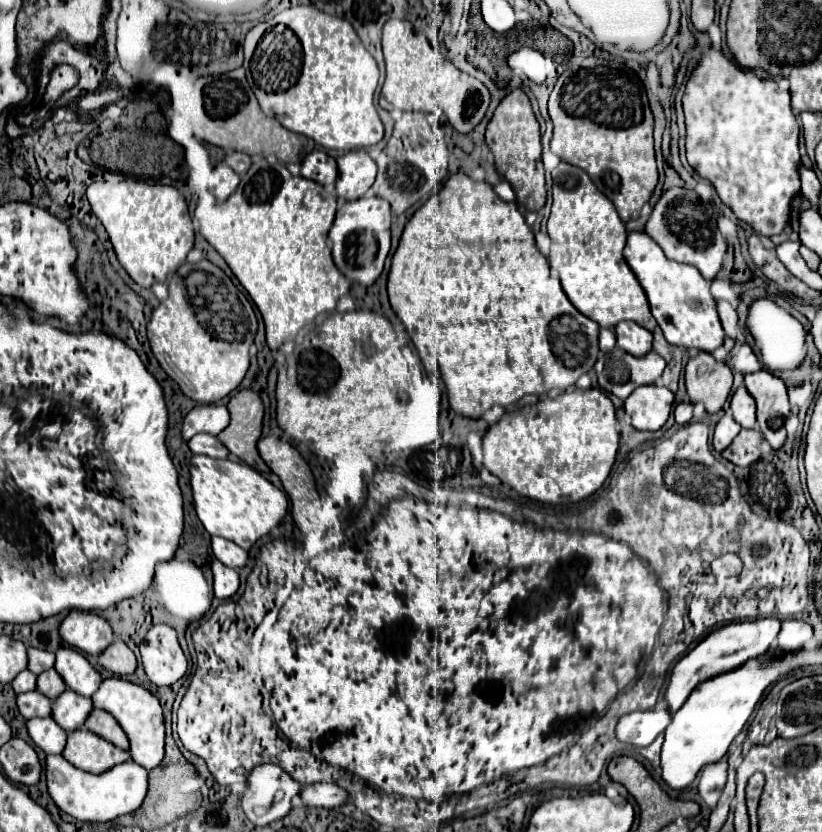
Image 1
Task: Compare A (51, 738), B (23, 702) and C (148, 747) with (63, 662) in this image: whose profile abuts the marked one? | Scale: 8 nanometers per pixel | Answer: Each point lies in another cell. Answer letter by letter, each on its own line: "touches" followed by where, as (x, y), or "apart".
A: apart
B: apart
C: touches (97, 687)

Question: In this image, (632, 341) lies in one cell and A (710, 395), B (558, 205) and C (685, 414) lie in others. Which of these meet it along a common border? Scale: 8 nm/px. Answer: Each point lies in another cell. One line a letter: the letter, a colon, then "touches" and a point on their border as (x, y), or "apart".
A: apart
B: touches (633, 322)
C: apart

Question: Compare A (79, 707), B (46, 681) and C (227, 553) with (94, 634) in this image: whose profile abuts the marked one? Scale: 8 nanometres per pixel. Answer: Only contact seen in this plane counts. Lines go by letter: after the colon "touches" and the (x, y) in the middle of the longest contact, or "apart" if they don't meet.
A: apart
B: apart
C: apart

